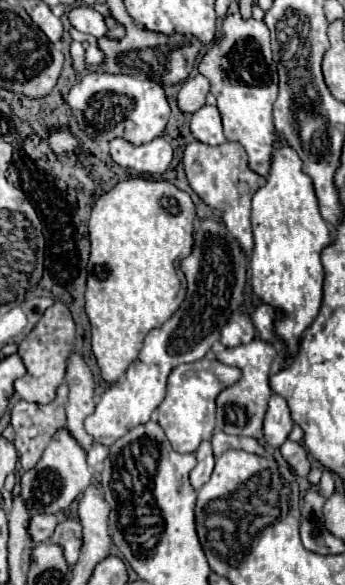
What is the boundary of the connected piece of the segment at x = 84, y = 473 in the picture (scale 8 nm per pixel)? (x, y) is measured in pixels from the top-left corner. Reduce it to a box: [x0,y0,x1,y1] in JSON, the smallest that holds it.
[20,427,92,517]

